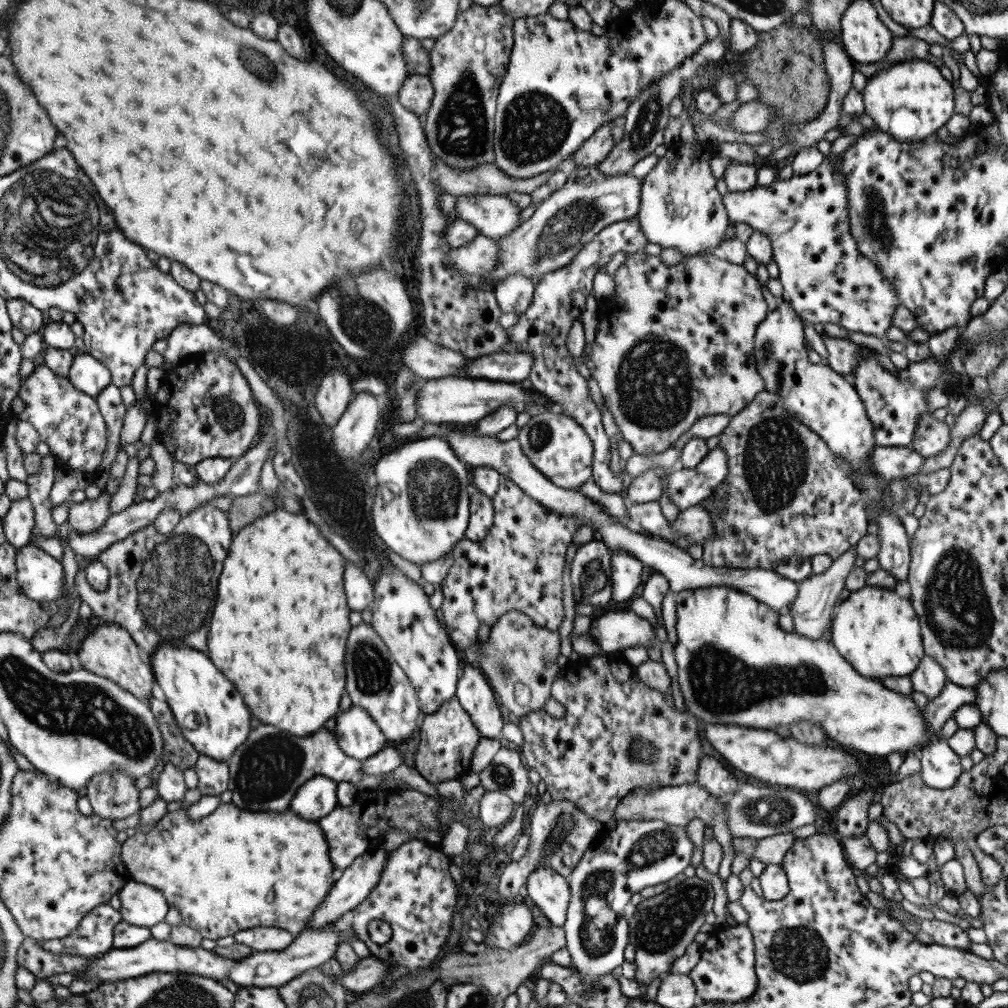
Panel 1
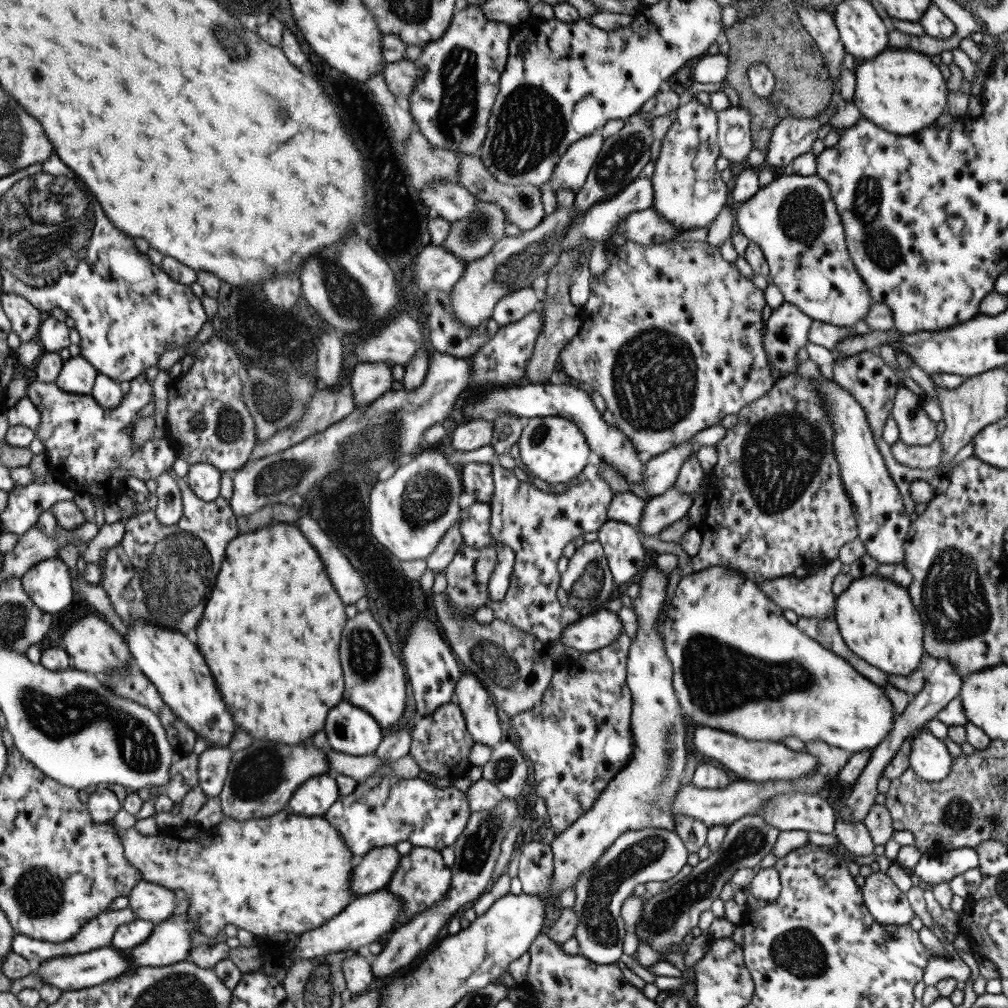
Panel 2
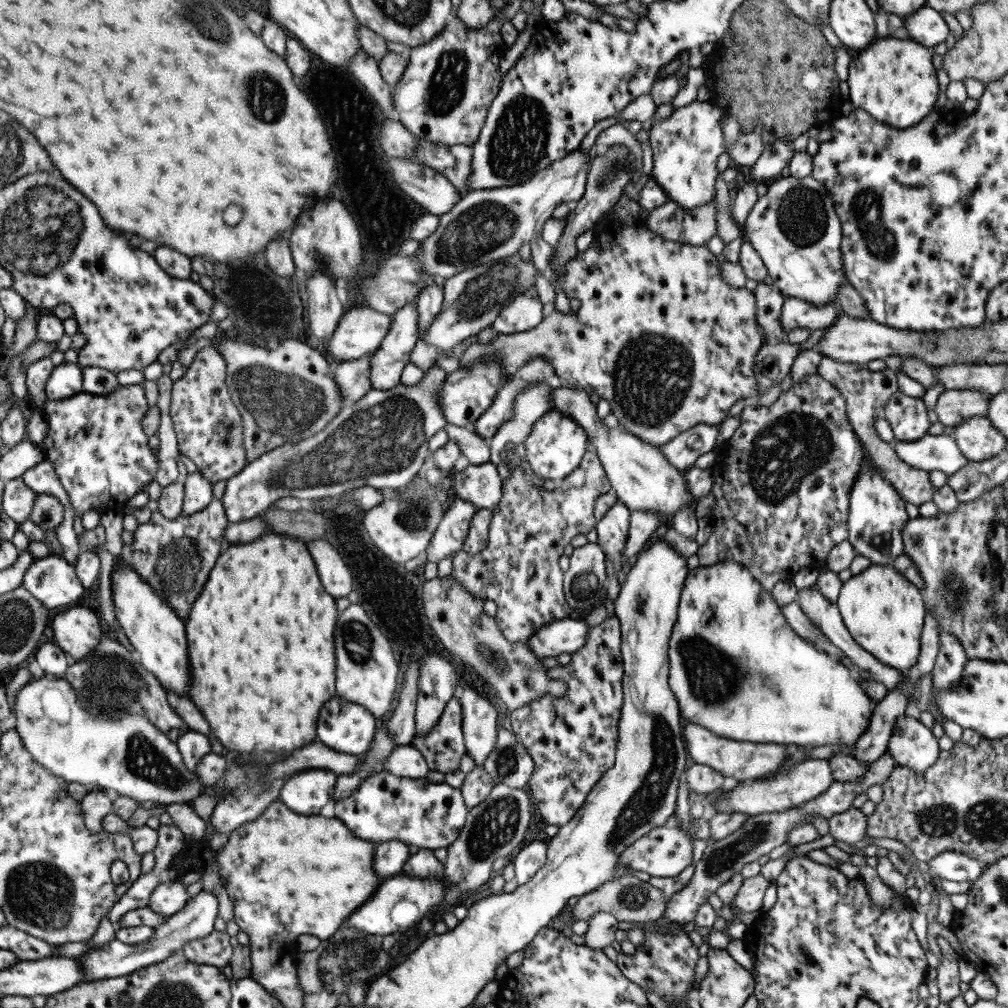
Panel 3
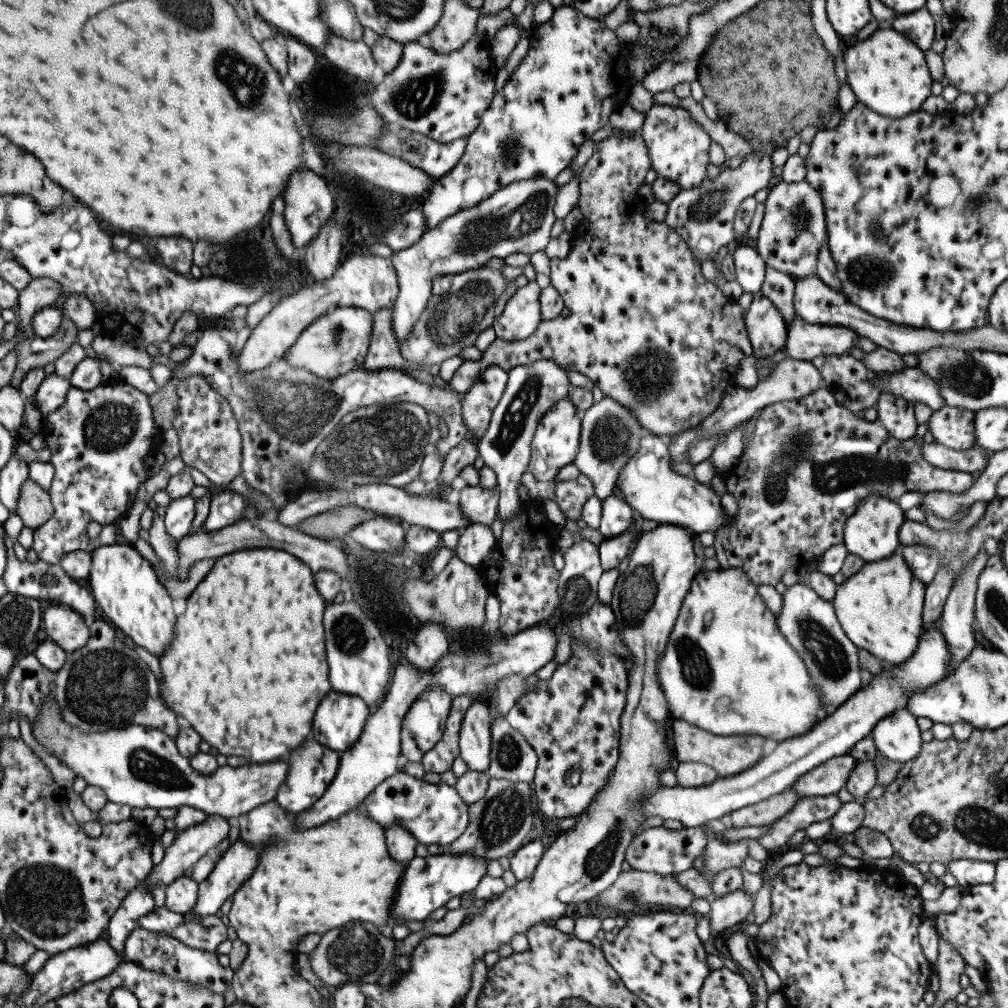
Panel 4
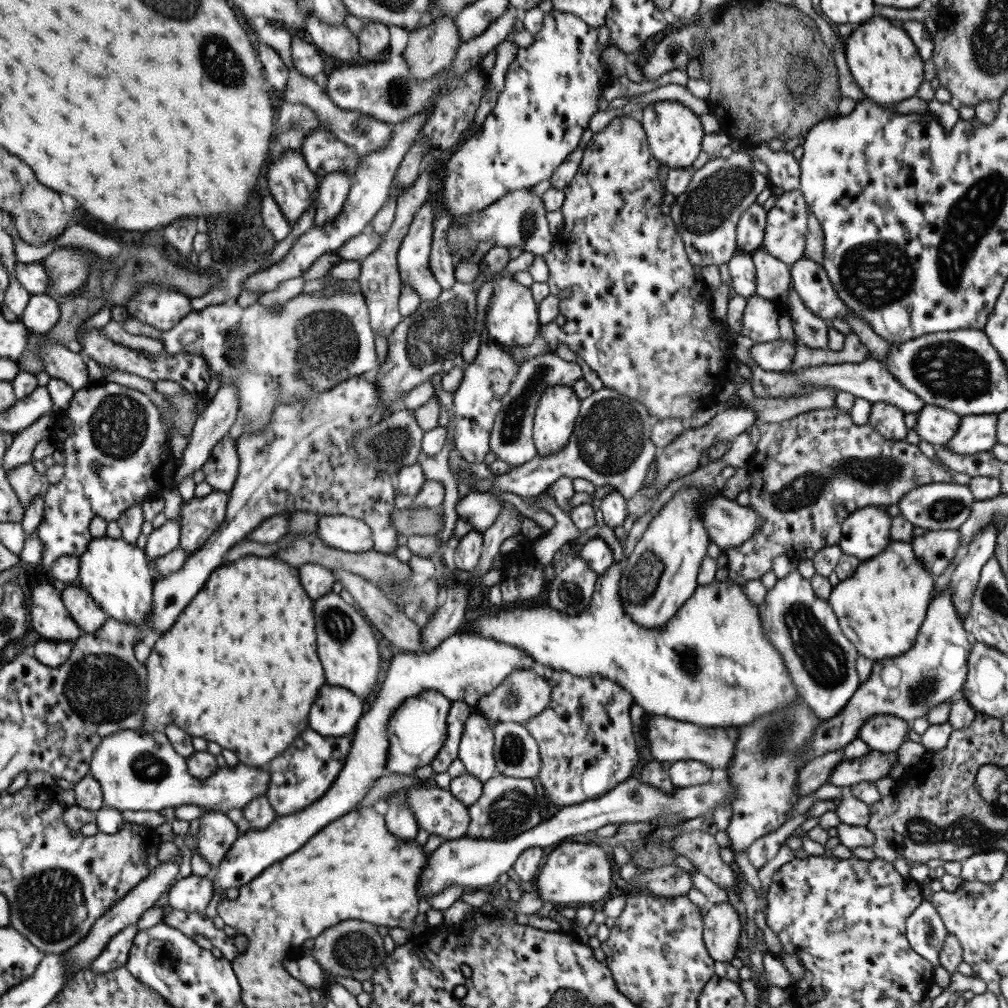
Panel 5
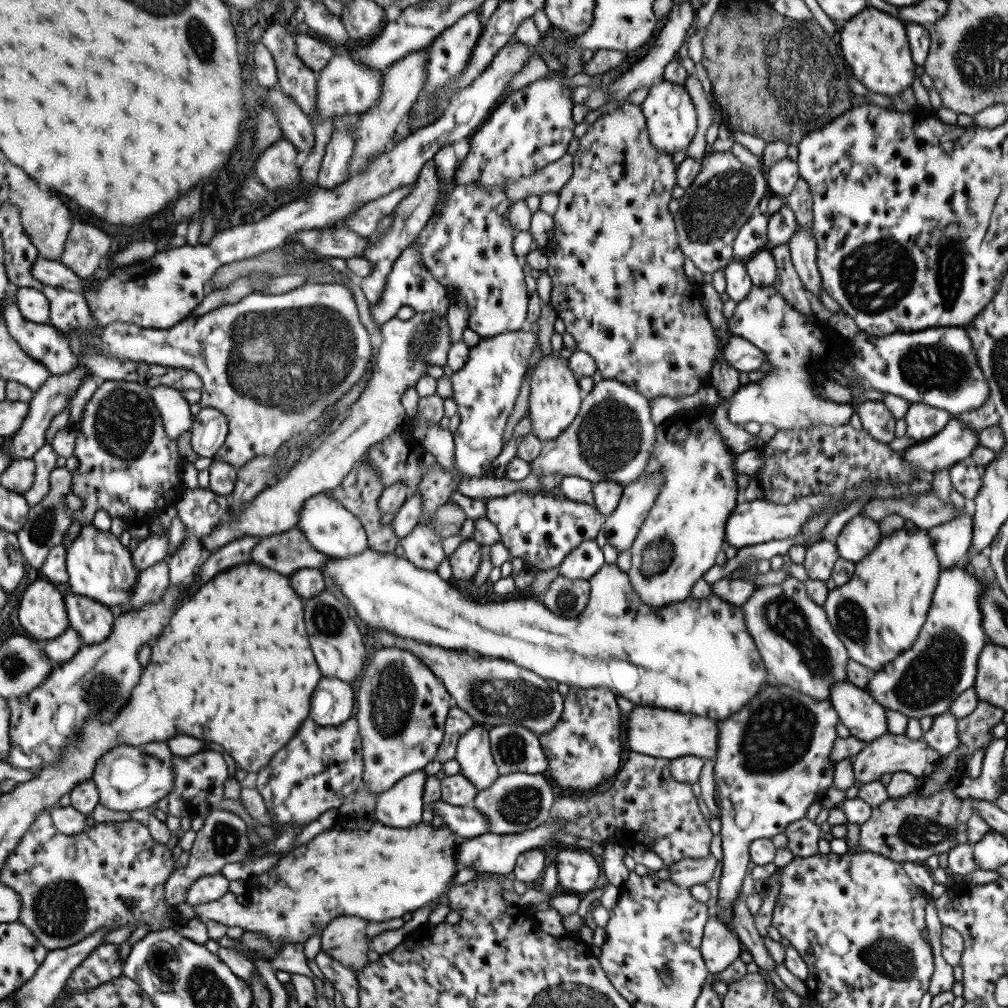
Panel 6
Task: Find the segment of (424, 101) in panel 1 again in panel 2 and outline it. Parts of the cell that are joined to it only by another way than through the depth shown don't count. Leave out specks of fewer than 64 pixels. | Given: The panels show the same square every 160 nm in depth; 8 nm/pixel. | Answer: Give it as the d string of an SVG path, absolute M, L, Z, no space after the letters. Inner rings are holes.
M406 59L399 60L399 62L385 65L382 78L387 88L397 99L401 102L407 102L413 85L415 85L415 80L417 80L416 69L415 66Z

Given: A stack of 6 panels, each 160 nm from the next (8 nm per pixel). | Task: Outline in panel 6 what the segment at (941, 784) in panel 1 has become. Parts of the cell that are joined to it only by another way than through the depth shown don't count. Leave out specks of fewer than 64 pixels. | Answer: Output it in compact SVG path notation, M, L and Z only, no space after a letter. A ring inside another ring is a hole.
M849 681L833 683L828 701L838 721L847 728L851 737L869 743L888 732L885 709L867 691L855 687Z

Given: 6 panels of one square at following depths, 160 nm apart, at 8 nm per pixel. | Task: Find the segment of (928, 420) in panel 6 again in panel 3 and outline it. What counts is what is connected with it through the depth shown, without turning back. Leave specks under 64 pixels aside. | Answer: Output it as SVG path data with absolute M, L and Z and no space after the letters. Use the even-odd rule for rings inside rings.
M972 416L947 430L959 452L969 461L982 461L1003 450L1006 438L991 426L987 417Z

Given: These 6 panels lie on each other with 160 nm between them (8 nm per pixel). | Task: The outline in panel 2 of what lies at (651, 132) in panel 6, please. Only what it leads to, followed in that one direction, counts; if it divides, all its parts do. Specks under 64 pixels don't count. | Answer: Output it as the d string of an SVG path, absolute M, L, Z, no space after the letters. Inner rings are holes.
M692 98L687 104L678 106L676 112L675 120L671 121L660 142L649 180L653 189L652 209L683 232L708 226L721 207L731 202L729 187L722 182L720 172L715 168L715 161L720 155L715 111Z

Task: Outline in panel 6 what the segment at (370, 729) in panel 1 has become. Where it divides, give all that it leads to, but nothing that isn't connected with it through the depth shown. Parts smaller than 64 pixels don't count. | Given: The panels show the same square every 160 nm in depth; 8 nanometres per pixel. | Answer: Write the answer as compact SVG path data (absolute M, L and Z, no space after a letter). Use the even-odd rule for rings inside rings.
M321 678L309 700L309 718L319 726L337 726L351 718L353 701L351 685L335 678Z

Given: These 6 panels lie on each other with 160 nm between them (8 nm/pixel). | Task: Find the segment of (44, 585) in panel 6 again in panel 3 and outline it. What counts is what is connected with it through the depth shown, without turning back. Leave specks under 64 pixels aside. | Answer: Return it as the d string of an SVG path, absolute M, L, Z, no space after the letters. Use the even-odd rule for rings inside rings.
M83 607L53 616L51 630L56 645L75 663L85 660L97 648L103 634L108 633L96 613Z

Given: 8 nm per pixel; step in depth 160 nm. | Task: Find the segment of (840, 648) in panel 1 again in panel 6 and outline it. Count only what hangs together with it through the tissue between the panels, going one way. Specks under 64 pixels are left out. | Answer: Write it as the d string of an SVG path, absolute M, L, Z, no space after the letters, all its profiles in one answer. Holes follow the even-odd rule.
M901 528L894 531L889 536L882 536L873 551L854 564L851 579L843 587L829 591L822 605L831 630L843 643L849 659L863 665L870 673L879 671L883 665L891 663L896 656L911 648L927 616L940 574L927 529L916 528L915 532L909 532Z

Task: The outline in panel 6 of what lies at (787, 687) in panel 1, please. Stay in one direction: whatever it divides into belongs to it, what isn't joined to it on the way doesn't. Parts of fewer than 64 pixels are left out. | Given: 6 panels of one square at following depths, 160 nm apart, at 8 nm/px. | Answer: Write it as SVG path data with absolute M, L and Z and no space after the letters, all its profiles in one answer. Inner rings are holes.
M368 548L366 550L363 550L363 552L359 552L358 555L355 556L349 556L347 558L335 558L335 560L329 560L323 568L319 569L321 572L321 575L323 575L324 579L324 585L325 588L327 589L330 587L332 584L335 586L339 587L339 591L341 591L341 594L349 601L349 605L353 607L353 610L355 611L355 614L357 618L360 618L363 622L365 622L366 626L368 626L369 631L373 630L373 628L378 628L378 630L382 630L383 632L390 632L391 634L394 634L395 636L398 636L399 638L404 638L404 639L411 639L415 640L421 644L430 644L431 646L436 646L439 648L447 648L447 649L452 649L454 648L465 648L467 650L473 650L473 652L477 652L481 657L488 657L490 659L502 659L502 660L507 660L508 662L511 662L515 665L518 665L520 668L527 669L527 671L535 673L536 676L539 676L540 678L543 678L547 680L551 684L557 684L561 682L561 684L567 684L568 687L577 687L577 688L595 688L595 687L601 687L604 686L606 689L609 689L613 694L616 696L621 696L621 698L625 698L625 700L629 700L629 702L632 702L635 706L636 705L641 705L644 707L655 707L655 708L664 708L667 710L672 710L672 711L681 711L684 712L685 714L694 714L697 716L702 716L708 719L713 719L716 722L722 721L723 719L726 719L730 714L733 714L734 712L737 712L741 706L745 706L749 700L751 700L751 697L753 695L757 695L759 691L762 690L763 687L766 686L766 684L773 683L771 680L767 677L765 667L763 667L763 661L761 661L761 657L759 656L758 649L754 645L753 640L751 640L751 637L748 635L748 632L746 631L744 622L743 622L743 611L741 611L741 606L735 607L734 605L731 605L727 603L726 601L723 601L719 599L719 597L715 595L709 594L707 597L701 598L701 599L689 599L687 598L686 600L683 600L681 602L675 602L673 604L669 604L666 607L659 608L659 610L655 610L655 608L649 608L647 604L643 604L639 598L637 598L637 595L635 592L633 592L633 588L631 588L631 583L630 580L627 579L627 575L619 570L617 568L616 564L603 564L601 568L599 568L599 571L594 575L591 576L591 578L588 579L588 585L589 585L589 596L588 596L588 602L586 605L586 608L579 613L575 618L571 619L565 619L563 617L555 616L553 613L551 613L548 609L545 609L543 607L543 604L540 604L539 601L533 600L533 599L522 599L522 600L509 600L509 601L502 601L498 600L497 598L492 602L492 603L480 603L475 600L467 598L463 598L459 592L457 592L457 589L454 587L454 585L451 583L451 581L445 581L441 580L439 576L436 574L436 572L427 572L425 570L415 568L415 566L412 566L405 558L397 558L394 554L377 554L377 552L373 552L373 550L369 550Z

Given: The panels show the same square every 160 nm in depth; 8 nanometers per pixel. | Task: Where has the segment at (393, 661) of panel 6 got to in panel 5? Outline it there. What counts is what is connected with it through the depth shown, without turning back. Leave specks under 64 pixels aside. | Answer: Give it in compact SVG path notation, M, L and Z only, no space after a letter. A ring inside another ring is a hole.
M424 690L418 695L404 698L389 715L385 724L387 754L385 768L395 774L413 775L422 766L435 758L446 739L446 716L451 701L434 690Z

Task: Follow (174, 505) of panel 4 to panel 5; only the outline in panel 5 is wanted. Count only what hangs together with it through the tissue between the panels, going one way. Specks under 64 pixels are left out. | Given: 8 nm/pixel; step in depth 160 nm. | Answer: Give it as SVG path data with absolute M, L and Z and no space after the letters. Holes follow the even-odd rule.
M178 517L174 520L166 520L165 524L153 531L147 536L147 544L143 550L145 559L157 559L169 553L179 545L179 531Z

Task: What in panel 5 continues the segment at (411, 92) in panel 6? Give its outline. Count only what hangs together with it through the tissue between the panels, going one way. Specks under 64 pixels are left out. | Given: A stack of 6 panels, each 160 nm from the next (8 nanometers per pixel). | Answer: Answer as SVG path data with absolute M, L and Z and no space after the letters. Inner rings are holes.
M446 14L441 20L431 21L411 31L408 34L407 45L402 52L402 56L409 65L411 76L425 81L425 79L431 79L433 75L441 72L441 68L446 68L451 64L460 44L454 17Z

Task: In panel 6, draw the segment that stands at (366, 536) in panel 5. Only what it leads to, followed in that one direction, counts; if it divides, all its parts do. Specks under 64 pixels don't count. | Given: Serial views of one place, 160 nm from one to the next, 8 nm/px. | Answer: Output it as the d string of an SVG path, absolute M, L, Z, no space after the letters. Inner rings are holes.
M324 492L314 494L303 501L297 515L296 528L303 533L311 548L331 558L355 556L368 548L367 538L359 520L343 508L338 500Z

